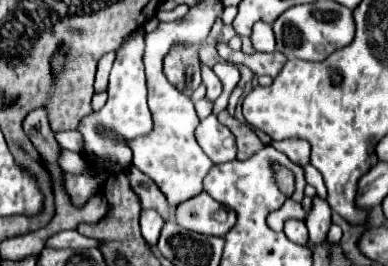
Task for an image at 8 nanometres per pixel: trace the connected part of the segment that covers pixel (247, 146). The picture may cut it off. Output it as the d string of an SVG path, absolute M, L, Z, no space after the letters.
M222 110L218 114L218 120L220 124L224 124L226 128L230 128L236 136L236 144L238 144L238 154L236 158L238 160L246 160L250 158L252 154L256 154L264 144L260 142L260 138L254 134L254 130L248 126L248 124L242 124L242 122L236 122L234 116L228 114L228 110Z

